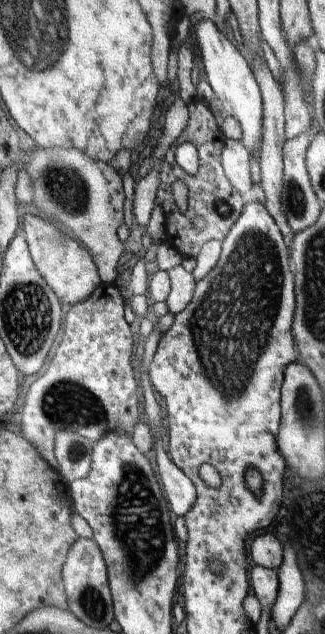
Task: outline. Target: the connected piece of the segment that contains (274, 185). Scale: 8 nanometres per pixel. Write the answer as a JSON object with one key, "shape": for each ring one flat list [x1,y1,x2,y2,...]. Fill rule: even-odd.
{"shape":[[254,60,250,62,250,70,258,82,260,88,260,98,262,98,262,134,260,134,260,146,258,146,258,160,260,160,260,188,264,192,264,208,270,214,270,218,274,220,274,224,278,226,286,248,290,250,292,246,292,238,294,238,294,230,288,226,286,220,286,212,282,208,282,186,284,186,284,164,282,164,282,146,286,142,286,134,284,134,284,92,278,88,278,84,272,80,266,62,264,60]]}

